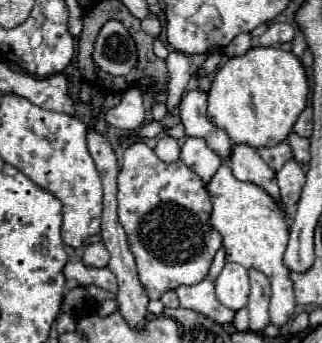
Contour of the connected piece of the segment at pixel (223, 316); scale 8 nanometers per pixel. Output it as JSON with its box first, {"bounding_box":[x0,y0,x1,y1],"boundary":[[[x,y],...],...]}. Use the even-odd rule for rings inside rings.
{"bounding_box":[174,280,234,324],"boundary":[[[202,280],[200,284],[194,286],[178,286],[174,288],[180,300],[182,308],[192,308],[198,310],[200,314],[206,314],[208,318],[224,324],[224,322],[232,322],[234,312],[226,310],[226,306],[222,306],[214,294],[214,282],[212,280]]]}

